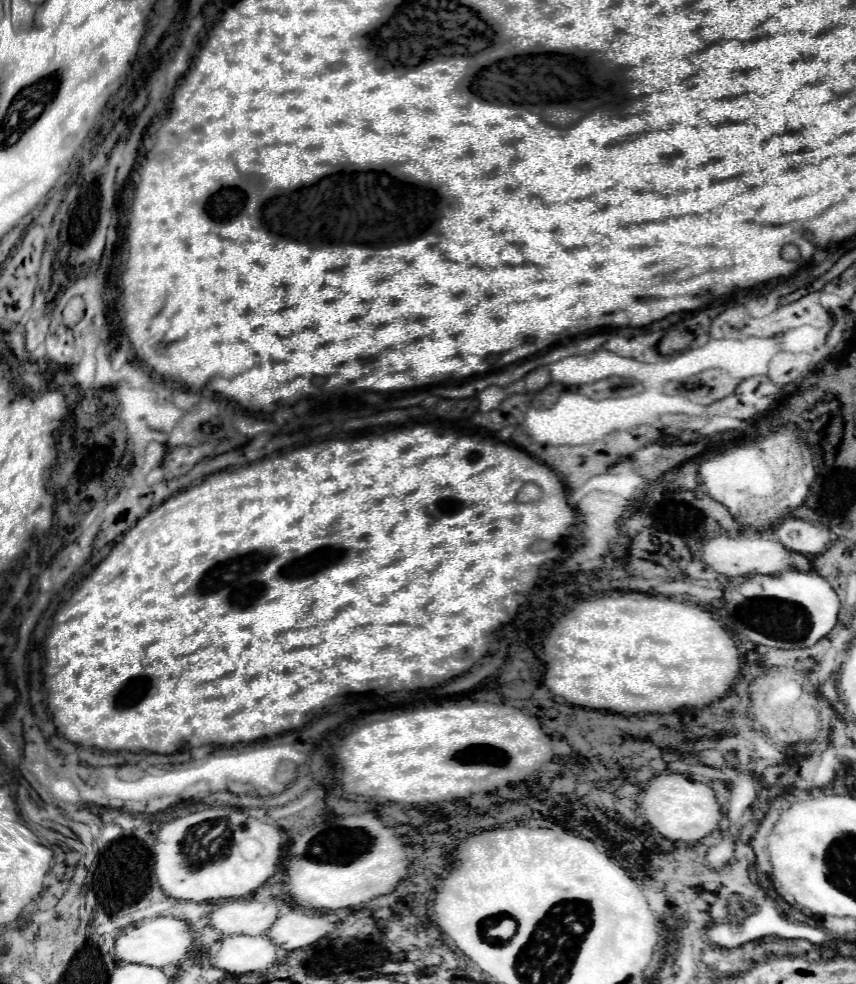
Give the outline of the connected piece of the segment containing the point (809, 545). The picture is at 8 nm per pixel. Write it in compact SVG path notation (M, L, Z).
M788 518L782 524L778 524L774 528L774 536L786 548L806 556L820 556L830 546L826 526L800 518Z

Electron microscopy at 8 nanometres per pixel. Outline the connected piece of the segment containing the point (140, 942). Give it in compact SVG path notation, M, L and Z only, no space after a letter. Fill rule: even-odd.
M174 916L152 918L152 920L142 920L122 930L120 938L116 940L116 960L158 966L158 968L180 966L188 958L188 954L194 950L194 946L196 946L196 940L188 922Z

